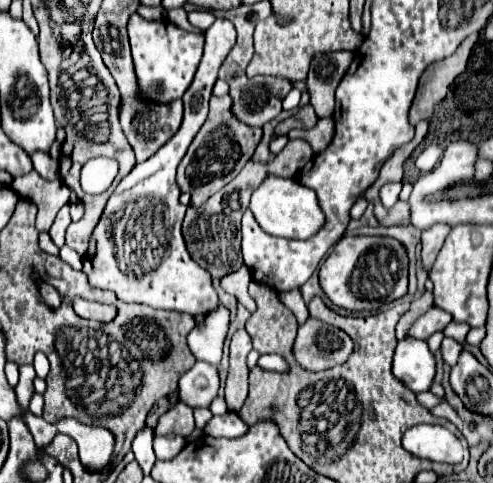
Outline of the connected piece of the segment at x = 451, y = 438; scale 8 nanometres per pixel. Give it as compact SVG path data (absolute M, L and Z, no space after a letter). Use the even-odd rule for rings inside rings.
M417 424L403 434L403 448L413 456L433 462L459 464L463 446L455 434L437 424Z

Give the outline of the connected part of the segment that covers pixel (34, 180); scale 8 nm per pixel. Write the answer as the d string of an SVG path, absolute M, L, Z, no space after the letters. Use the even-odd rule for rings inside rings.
M35 170L29 172L27 176L15 178L11 184L11 190L17 192L23 200L29 200L39 208L39 214L37 214L37 230L41 232L39 246L45 252L59 256L59 248L55 246L47 232L49 232L57 212L69 202L71 190L61 180L49 182L49 180L41 178Z

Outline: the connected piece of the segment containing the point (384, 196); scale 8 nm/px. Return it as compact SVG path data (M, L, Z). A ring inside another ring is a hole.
M385 184L381 188L381 202L385 208L391 208L397 200L399 200L399 192L401 192L401 184Z

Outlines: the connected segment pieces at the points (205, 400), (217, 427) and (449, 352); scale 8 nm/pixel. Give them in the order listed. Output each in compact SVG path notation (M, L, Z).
M197 362L181 380L179 396L181 402L191 408L209 408L219 390L217 368L207 362Z
M227 412L223 416L213 416L205 428L205 434L213 438L239 438L245 436L247 430L249 426L235 412Z
M445 338L443 344L441 344L441 354L443 354L443 360L449 364L449 366L455 366L457 364L457 358L459 354L463 352L465 344L461 342L455 342L453 338Z

